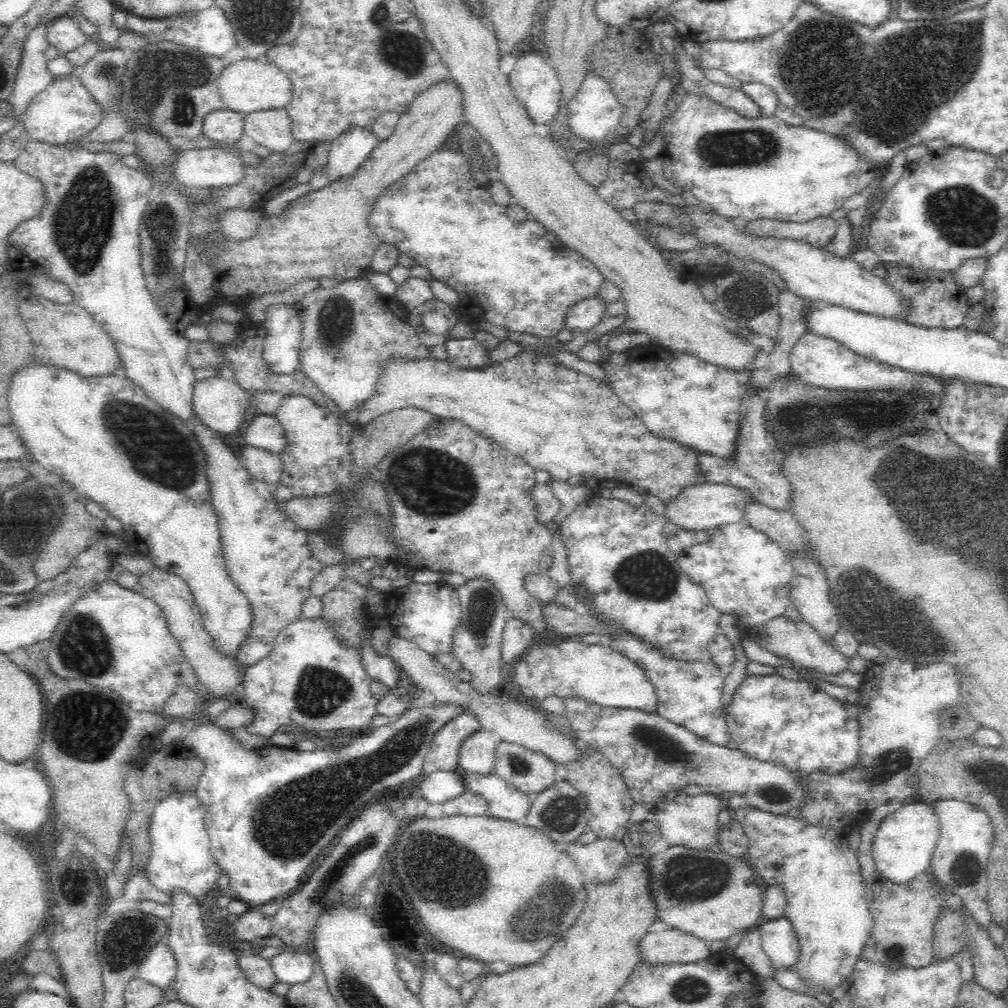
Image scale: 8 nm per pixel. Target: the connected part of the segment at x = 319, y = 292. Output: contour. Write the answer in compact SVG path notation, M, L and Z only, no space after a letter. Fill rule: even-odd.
M365 278L346 279L334 288L316 288L306 292L295 302L301 324L301 344L298 352L298 368L341 408L350 408L370 396L374 388L375 371L386 356L428 356L429 348L422 342L416 329L409 323L407 310L400 302L380 294Z

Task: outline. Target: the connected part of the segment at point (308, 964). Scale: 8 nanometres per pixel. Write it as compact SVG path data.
M310 951L283 952L271 958L271 968L280 983L305 983L314 974L314 956Z

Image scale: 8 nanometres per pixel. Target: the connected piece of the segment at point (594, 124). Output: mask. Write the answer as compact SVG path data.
M587 73L582 86L570 99L567 121L576 136L584 140L600 140L618 126L624 110L614 100L606 81Z

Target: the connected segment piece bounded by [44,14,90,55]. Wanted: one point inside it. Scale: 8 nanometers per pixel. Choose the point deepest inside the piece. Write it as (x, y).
(65, 34)

